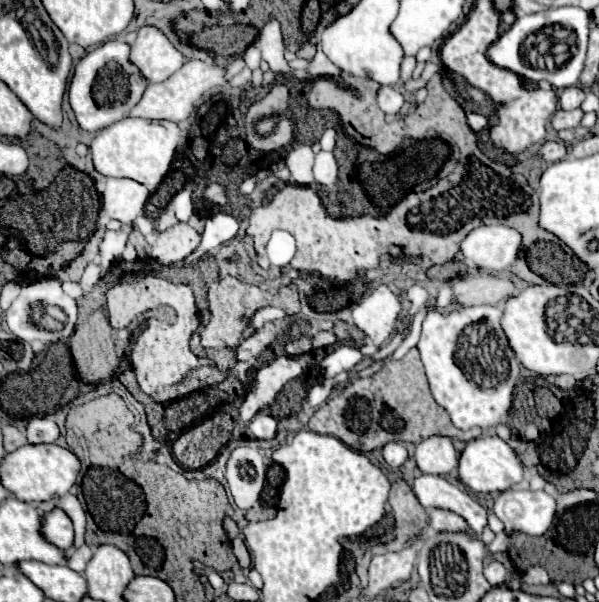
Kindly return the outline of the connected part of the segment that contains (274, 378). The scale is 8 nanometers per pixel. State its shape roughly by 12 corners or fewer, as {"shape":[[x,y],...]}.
{"shape":[[282,356],[254,374],[254,388],[242,402],[248,422],[268,408],[278,392],[304,369]]}

